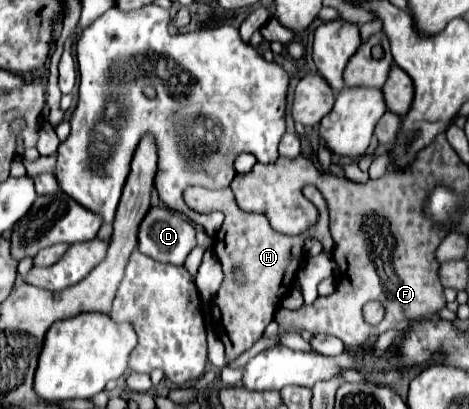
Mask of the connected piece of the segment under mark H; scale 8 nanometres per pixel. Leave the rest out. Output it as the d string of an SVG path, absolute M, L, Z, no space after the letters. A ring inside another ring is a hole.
M306 186L306 198L318 208L318 220L310 230L304 234L286 238L284 234L272 230L268 218L264 214L250 214L242 212L236 202L230 188L226 190L206 190L206 188L188 188L184 192L184 200L192 210L205 214L218 210L224 214L224 224L220 232L216 234L214 242L214 254L222 264L224 270L224 282L212 300L212 318L218 322L218 338L226 346L226 362L234 362L242 352L246 352L266 330L266 326L272 322L274 312L280 304L280 300L292 290L296 272L302 262L302 242L306 238L316 238L324 244L324 248L334 248L334 240L328 230L328 208L318 192L316 186ZM234 270L240 270L246 278L242 284L236 282ZM284 284L288 284L288 290L280 290Z

